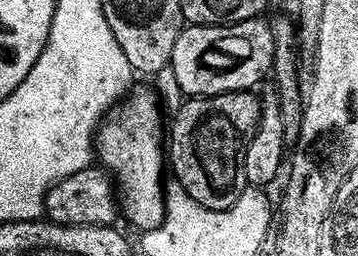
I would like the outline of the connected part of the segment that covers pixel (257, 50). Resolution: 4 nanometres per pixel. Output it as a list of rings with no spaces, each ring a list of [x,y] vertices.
[[[258,17],[230,26],[188,25],[177,36],[177,44],[173,44],[170,66],[184,95],[206,96],[255,88],[263,77],[268,77],[273,60],[271,23]]]

